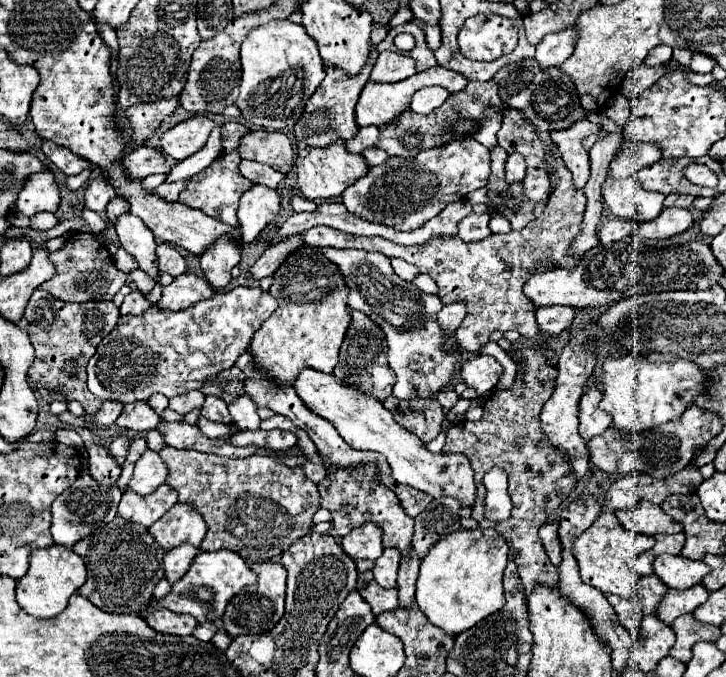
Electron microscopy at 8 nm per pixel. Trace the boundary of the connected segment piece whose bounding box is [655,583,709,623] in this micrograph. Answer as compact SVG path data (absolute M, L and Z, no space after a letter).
M697 583L685 591L669 589L663 601L659 603L659 613L655 613L663 623L673 623L679 615L693 613L699 605L703 605L709 597L709 591Z

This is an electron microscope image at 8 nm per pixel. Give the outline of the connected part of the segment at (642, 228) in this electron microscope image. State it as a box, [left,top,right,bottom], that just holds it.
[637,207,693,239]

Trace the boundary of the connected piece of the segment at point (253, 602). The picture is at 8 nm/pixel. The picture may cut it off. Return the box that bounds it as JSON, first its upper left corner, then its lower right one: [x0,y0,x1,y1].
[223,563,285,637]

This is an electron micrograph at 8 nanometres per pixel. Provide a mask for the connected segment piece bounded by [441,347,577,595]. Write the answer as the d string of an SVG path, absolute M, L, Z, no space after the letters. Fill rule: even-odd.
M535 347L515 349L511 357L519 365L511 389L495 387L483 403L483 417L479 421L463 421L453 425L447 431L447 441L441 451L445 455L459 453L469 459L477 485L473 519L479 523L479 527L489 525L497 529L509 541L509 557L519 569L525 593L531 595L537 583L555 587L559 581L559 567L551 565L539 539L539 527L547 521L547 509L557 509L561 501L575 489L577 479L573 467L567 463L567 455L555 449L541 431L539 413L555 389L557 367L553 367L541 349ZM493 467L501 467L509 473L509 495L513 499L513 511L509 519L499 523L485 517L485 485L481 481L483 475Z

